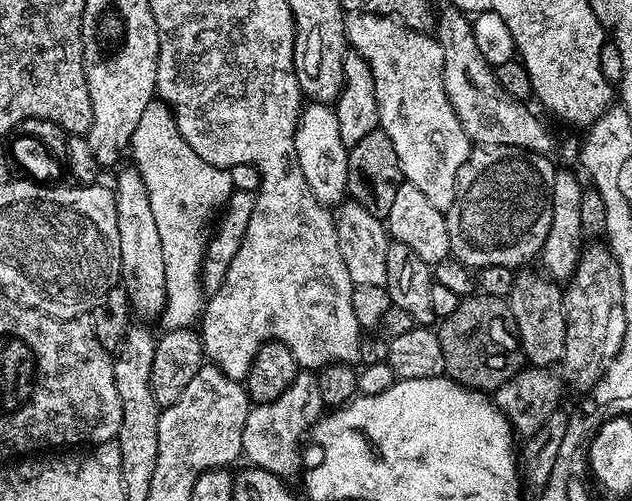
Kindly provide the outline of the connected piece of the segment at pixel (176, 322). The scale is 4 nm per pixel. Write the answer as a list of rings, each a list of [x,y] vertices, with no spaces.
[[[160,100],[147,104],[146,111],[143,112],[132,138],[132,152],[132,165],[142,174],[147,196],[150,197],[152,215],[155,216],[156,227],[159,228],[160,243],[163,244],[163,259],[166,265],[166,302],[159,322],[162,322],[165,330],[184,330],[192,327],[200,319],[207,301],[207,295],[201,285],[201,265],[205,259],[205,247],[208,246],[211,237],[211,227],[219,211],[228,204],[229,197],[233,195],[232,176],[226,167],[207,164],[203,156],[195,156],[191,144],[187,144],[187,140],[183,140],[179,132],[173,111]]]

